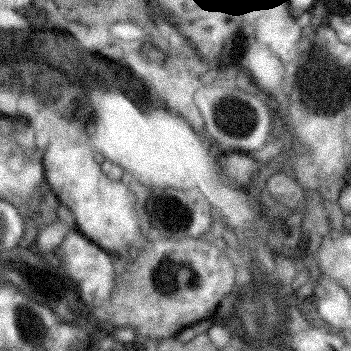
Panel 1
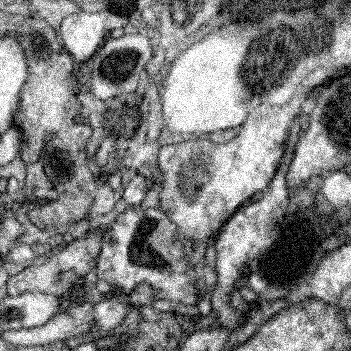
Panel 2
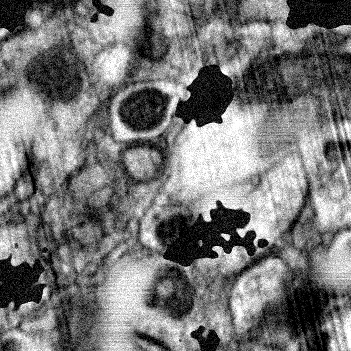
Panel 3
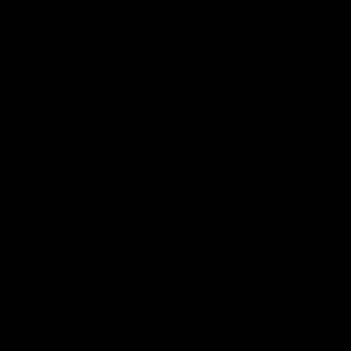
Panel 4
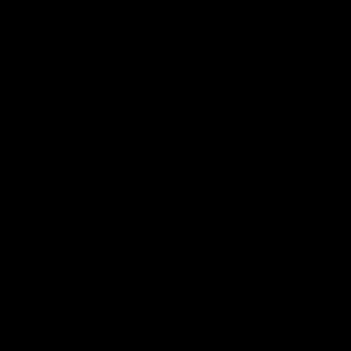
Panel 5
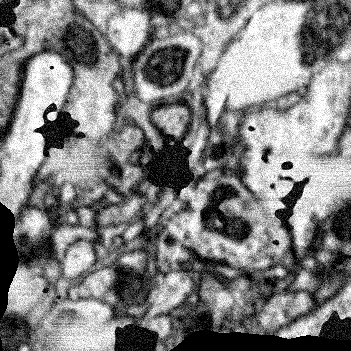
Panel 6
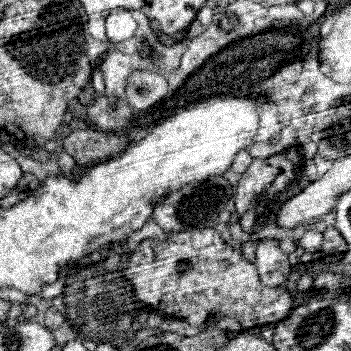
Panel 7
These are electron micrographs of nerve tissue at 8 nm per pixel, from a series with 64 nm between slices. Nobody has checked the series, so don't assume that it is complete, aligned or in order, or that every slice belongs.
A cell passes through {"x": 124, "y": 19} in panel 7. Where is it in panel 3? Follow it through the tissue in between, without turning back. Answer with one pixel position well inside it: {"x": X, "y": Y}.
{"x": 112, "y": 67}

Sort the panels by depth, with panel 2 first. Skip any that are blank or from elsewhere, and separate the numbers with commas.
2, 6, 3, 1, 7

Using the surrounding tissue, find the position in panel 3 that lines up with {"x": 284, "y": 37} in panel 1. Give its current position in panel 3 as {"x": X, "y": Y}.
{"x": 99, "y": 27}

